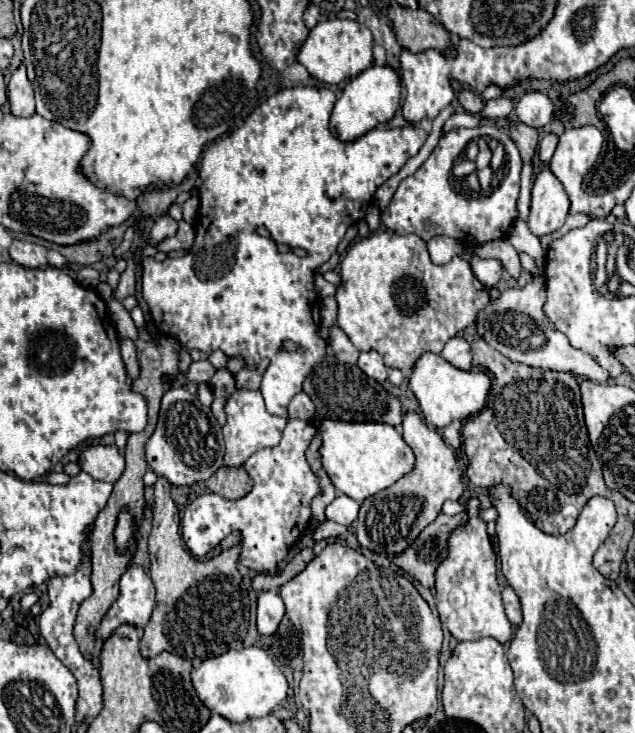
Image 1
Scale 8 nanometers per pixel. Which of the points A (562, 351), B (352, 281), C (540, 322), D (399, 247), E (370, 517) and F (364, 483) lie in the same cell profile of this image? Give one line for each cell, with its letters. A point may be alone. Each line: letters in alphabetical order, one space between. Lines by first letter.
A C
B D
E
F

